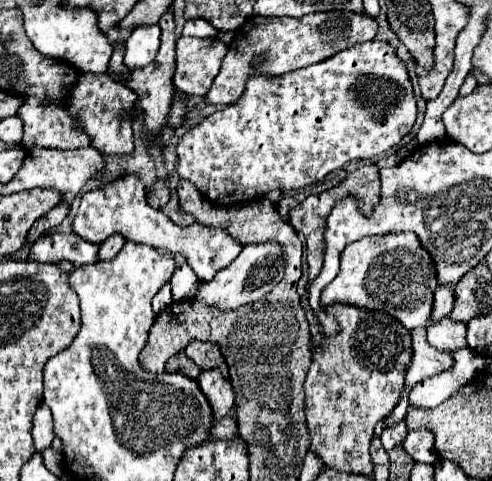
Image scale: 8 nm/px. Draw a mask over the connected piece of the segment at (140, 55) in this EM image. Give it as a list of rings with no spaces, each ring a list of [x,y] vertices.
[[[158,24],[138,26],[132,36],[126,40],[124,62],[130,68],[142,68],[156,58],[160,48],[160,28]]]

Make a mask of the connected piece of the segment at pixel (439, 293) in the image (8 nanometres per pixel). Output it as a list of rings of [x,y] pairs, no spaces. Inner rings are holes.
[[[438,286],[434,292],[434,308],[432,308],[432,316],[430,322],[440,322],[442,318],[446,318],[452,310],[454,304],[454,292],[448,286]]]

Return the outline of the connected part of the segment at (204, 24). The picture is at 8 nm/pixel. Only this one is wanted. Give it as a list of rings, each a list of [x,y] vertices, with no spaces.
[[[194,18],[194,20],[186,20],[182,36],[198,36],[198,38],[216,38],[218,30],[202,18]]]

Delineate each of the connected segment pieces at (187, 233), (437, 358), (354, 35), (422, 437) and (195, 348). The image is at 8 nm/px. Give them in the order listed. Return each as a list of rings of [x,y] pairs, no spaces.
[[[124,174],[114,184],[86,192],[74,216],[72,230],[80,238],[96,244],[104,242],[108,236],[118,232],[126,240],[148,244],[156,250],[170,254],[182,254],[200,280],[210,280],[220,268],[228,266],[242,250],[242,246],[236,240],[232,240],[224,230],[214,230],[198,222],[190,226],[174,224],[162,210],[156,210],[148,204],[144,184],[132,174]]]
[[[414,328],[414,330],[410,330],[410,336],[412,336],[412,362],[410,362],[410,368],[406,370],[406,376],[404,376],[402,400],[392,410],[392,414],[384,426],[394,424],[396,420],[398,422],[404,420],[404,414],[408,408],[410,388],[414,388],[414,384],[418,384],[418,380],[430,378],[430,376],[452,366],[452,354],[450,352],[440,352],[426,342],[426,328]]]
[[[316,12],[306,14],[302,18],[250,16],[250,20],[246,20],[246,24],[242,24],[242,28],[234,32],[230,50],[222,60],[220,74],[214,78],[214,84],[206,94],[206,100],[210,104],[222,106],[236,104],[238,98],[242,98],[242,92],[246,90],[246,80],[250,80],[250,76],[254,74],[254,62],[258,56],[262,58],[262,64],[258,68],[260,74],[270,78],[282,76],[296,68],[306,68],[310,64],[322,62],[354,44],[374,40],[376,32],[378,24],[374,18],[354,12]]]
[[[430,430],[408,432],[402,446],[416,462],[435,464],[438,461],[438,455],[434,451],[434,435]]]
[[[192,340],[186,346],[186,356],[194,360],[194,364],[200,370],[208,370],[208,368],[218,368],[226,378],[228,378],[228,366],[220,354],[218,344],[214,342],[200,342],[200,340]]]

